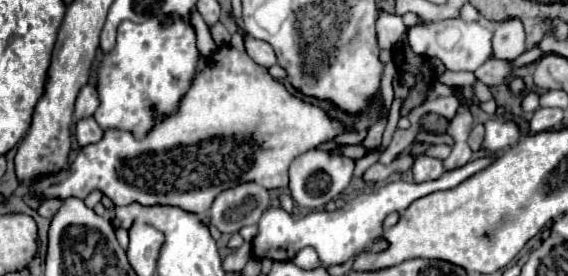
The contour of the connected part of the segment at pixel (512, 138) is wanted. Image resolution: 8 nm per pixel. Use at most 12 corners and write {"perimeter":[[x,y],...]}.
{"perimeter":[[484,122],[484,148],[504,150],[520,138],[514,122]]}

